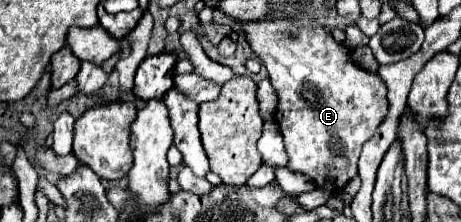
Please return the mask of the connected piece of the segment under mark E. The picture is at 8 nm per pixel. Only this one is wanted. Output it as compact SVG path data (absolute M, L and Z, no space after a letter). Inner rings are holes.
M287 17L265 23L245 23L243 31L253 53L267 67L271 85L277 91L279 103L275 121L289 155L289 169L313 177L313 181L321 189L339 191L351 177L357 175L357 159L361 147L365 141L371 139L371 135L387 115L387 87L383 79L349 61L349 51L335 43L331 33L325 31L325 27L319 23L299 25L295 17Z

